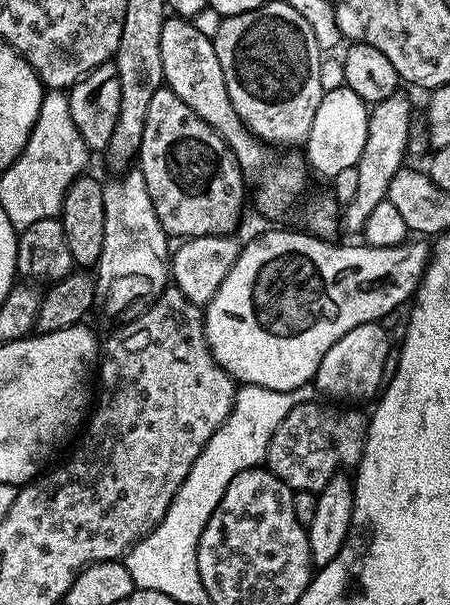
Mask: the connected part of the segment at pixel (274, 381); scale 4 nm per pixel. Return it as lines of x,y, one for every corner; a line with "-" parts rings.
268,230
253,242
245,241
222,288
203,307
204,335
216,363
237,383
271,390
293,390
311,383
322,356
358,324
379,322
388,312
403,307
420,287
430,261
429,243
408,240
394,248
335,246
332,240
296,230

